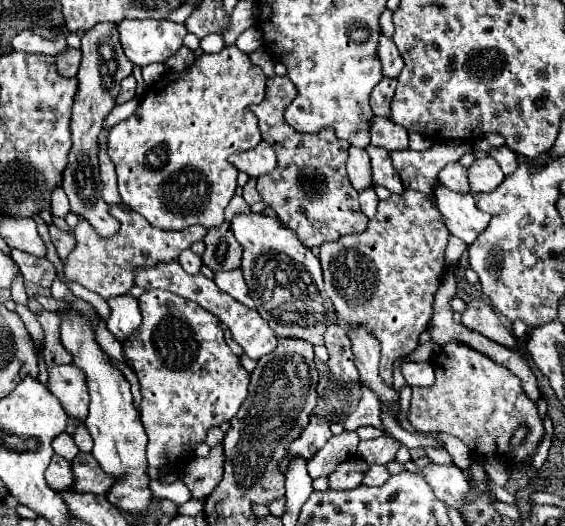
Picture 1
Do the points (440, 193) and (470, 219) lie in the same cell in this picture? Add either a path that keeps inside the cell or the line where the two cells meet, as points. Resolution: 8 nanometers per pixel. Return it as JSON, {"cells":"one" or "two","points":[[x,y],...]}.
{"cells":"one","points":[[468,222]]}

